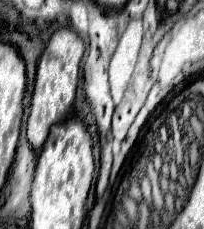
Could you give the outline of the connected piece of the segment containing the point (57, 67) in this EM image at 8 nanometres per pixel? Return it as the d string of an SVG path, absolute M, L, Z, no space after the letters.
M61 27L59 31L53 33L49 39L39 65L37 65L37 79L35 79L35 89L33 89L33 99L31 99L31 109L29 109L29 119L27 119L27 139L33 145L33 149L39 153L43 143L49 137L49 131L55 123L63 121L75 101L77 85L79 85L79 63L83 57L83 39L69 27Z

